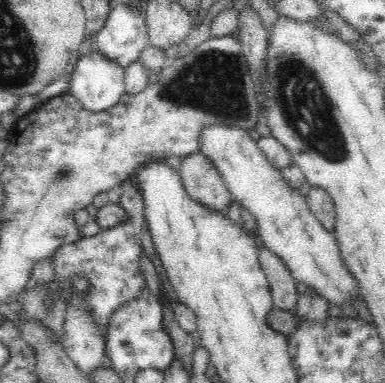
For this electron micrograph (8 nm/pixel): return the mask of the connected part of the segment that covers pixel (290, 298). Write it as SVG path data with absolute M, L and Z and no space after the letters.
M261 247L258 253L258 261L262 266L262 270L266 274L266 279L269 281L272 292L272 304L274 308L289 312L296 316L297 322L295 322L295 328L297 328L304 321L297 317L297 306L299 304L299 298L296 287L295 279L291 276L291 271L281 263L281 259L277 255L273 255L267 248Z

